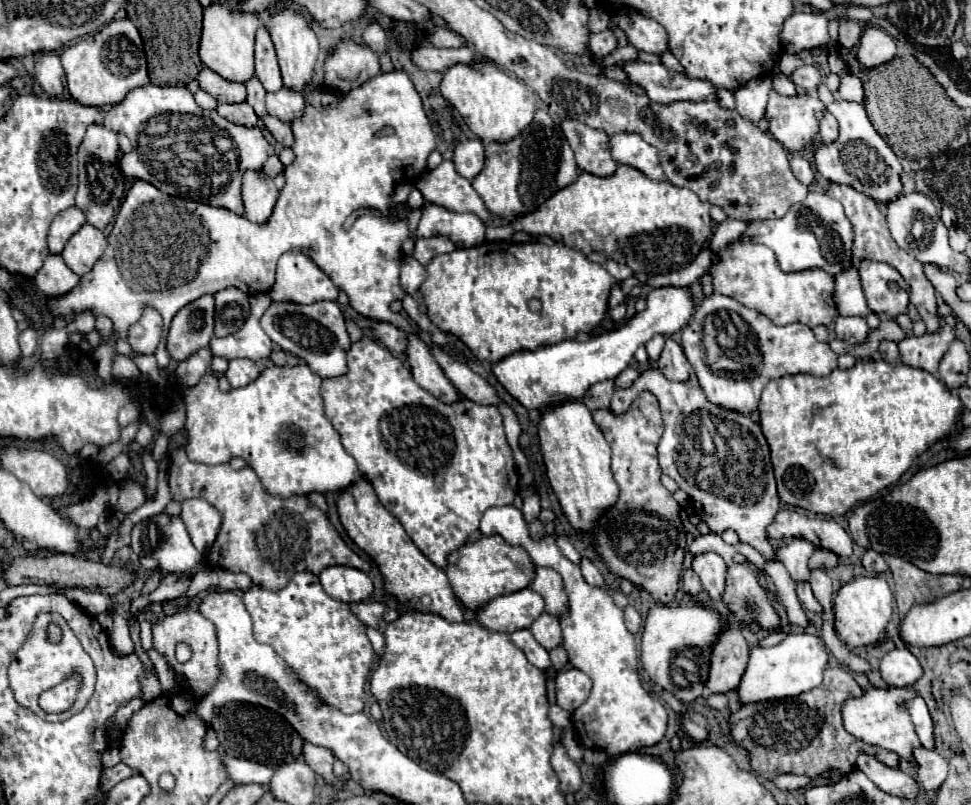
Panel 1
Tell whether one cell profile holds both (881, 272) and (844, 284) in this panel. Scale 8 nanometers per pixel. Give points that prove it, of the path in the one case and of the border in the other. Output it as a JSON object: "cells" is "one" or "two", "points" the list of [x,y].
{"cells":"two","points":[[857,265],[861,287],[863,288],[863,293],[865,294],[866,302],[869,306],[870,311]]}

